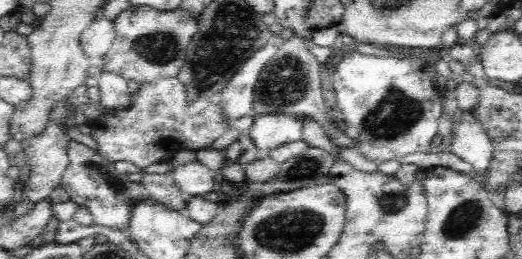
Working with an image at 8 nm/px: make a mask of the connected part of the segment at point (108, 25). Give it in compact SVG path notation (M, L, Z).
M106 17L94 19L81 36L81 47L92 62L93 67L100 68L104 55L110 50L115 37L113 21Z

